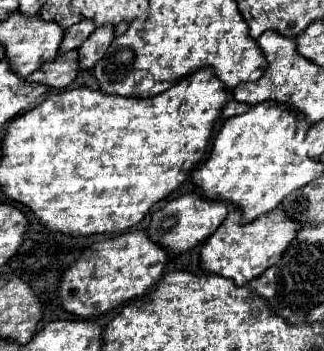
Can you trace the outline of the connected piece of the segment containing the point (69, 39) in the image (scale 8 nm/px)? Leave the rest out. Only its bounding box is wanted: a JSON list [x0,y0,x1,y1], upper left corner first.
[60,19,96,53]

